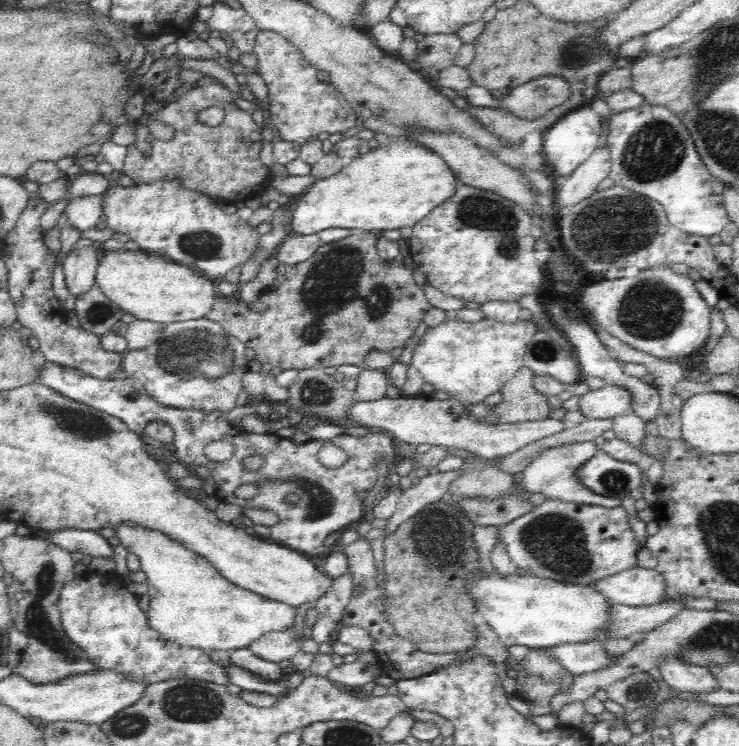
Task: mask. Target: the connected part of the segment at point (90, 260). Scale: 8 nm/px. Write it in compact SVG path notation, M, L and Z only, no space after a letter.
M97 242L68 252L68 256L63 260L63 269L68 290L74 296L94 286L99 262L100 252L98 252Z

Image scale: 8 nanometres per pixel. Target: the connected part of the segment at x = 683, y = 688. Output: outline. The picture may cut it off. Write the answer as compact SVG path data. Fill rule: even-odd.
M672 657L671 659L660 663L659 672L662 675L663 681L670 687L671 694L690 693L701 697L702 695L707 695L722 689L709 668L692 665L682 661L682 659L678 657Z

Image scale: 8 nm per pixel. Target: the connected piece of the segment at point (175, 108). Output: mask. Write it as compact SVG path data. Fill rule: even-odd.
M206 76L198 81L197 87L190 90L186 94L182 94L176 101L168 103L166 106L158 109L150 114L151 119L161 122L166 126L171 126L174 129L174 136L171 140L164 141L155 139L150 134L148 126L137 124L136 134L137 140L148 142L150 148L148 152L140 150L135 145L127 147L127 155L122 168L123 174L130 176L136 185L142 183L151 183L156 181L180 181L180 186L186 190L200 191L202 194L207 194L215 200L216 198L224 198L224 200L240 199L244 201L251 193L261 192L272 177L270 167L264 165L260 159L260 150L265 142L262 139L262 130L259 128L251 115L251 111L243 111L232 103L233 97L230 91L220 81L215 78ZM219 106L224 109L224 120L219 126L211 128L199 121L198 113L206 108ZM238 138L252 138L254 144L251 147L238 145Z

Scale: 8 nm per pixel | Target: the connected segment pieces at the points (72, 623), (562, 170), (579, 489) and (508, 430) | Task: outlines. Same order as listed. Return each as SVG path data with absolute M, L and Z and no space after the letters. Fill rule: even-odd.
M100 574L85 578L76 576L74 580L67 582L60 591L58 599L60 622L66 636L70 638L76 647L80 647L88 661L94 662L94 670L112 670L118 674L132 679L142 685L153 685L170 679L198 679L199 681L213 682L214 684L227 685L228 675L224 667L215 663L208 657L208 653L198 648L182 646L177 642L170 642L160 636L146 622L146 614L138 608L138 598L132 592L128 592L124 586L120 592L116 590L116 578L114 582L104 582Z
M584 104L578 109L566 113L550 129L544 132L541 150L545 154L547 165L551 170L550 176L568 176L572 170L578 168L598 147L598 136L602 129L602 117L599 116L591 104Z
M592 440L586 442L572 442L572 444L562 444L544 448L537 456L520 472L522 473L521 484L523 490L530 494L542 494L545 500L558 499L562 502L586 503L592 506L603 506L614 508L622 504L622 498L606 498L600 494L588 490L577 480L578 468L595 456L598 452L596 443Z
M422 394L412 397L380 398L380 400L358 401L353 404L346 413L346 424L365 426L370 430L379 430L400 442L420 446L446 446L468 450L477 454L481 459L498 460L508 456L532 442L560 432L565 425L562 421L547 418L544 420L532 420L523 423L490 424L472 421L468 413L454 398L437 400Z

